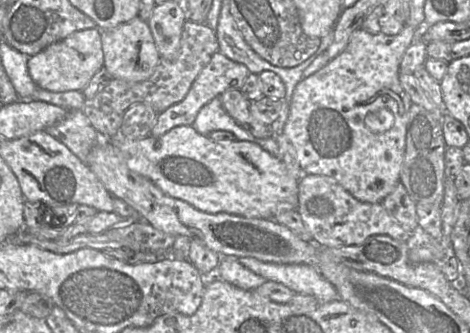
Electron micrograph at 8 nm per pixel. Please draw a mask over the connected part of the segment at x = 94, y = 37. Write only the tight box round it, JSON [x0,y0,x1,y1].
[27,28,103,92]

